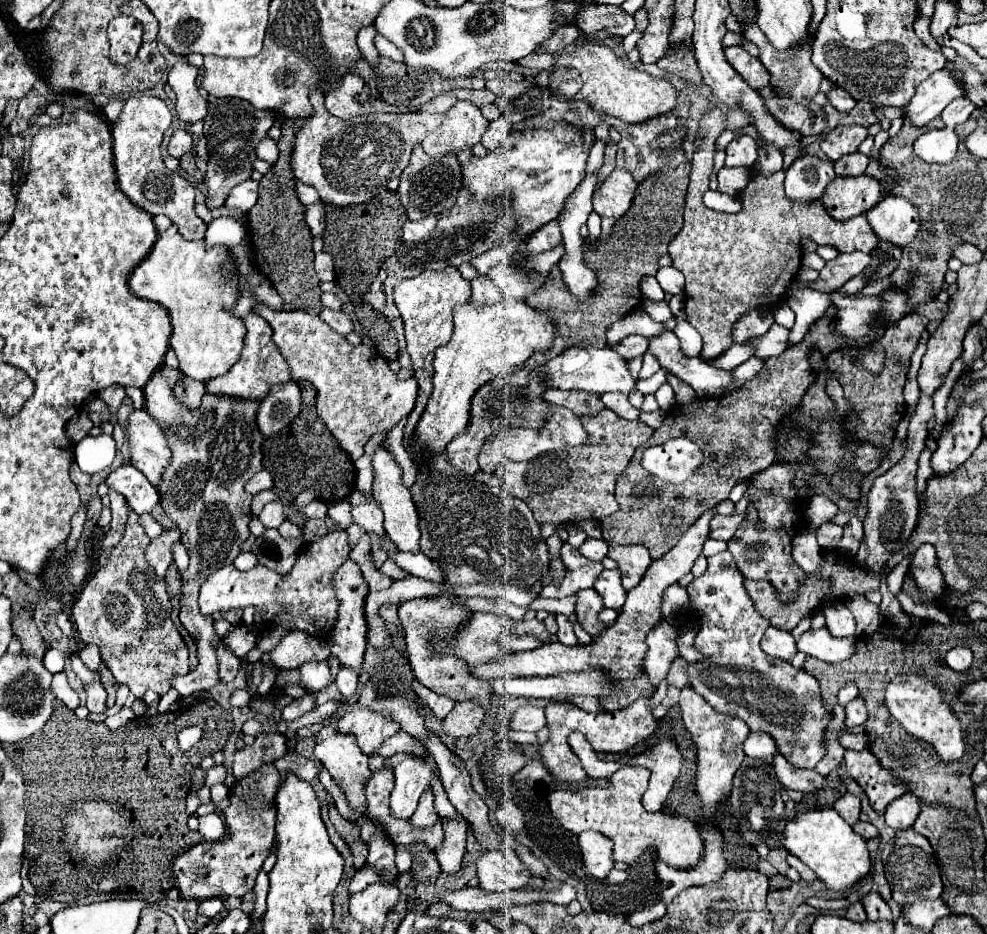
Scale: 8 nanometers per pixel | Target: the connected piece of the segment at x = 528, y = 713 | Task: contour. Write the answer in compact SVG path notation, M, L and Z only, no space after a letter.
M523 705L513 713L511 719L511 729L515 731L529 731L529 733L537 733L545 727L545 713L541 707L535 705Z

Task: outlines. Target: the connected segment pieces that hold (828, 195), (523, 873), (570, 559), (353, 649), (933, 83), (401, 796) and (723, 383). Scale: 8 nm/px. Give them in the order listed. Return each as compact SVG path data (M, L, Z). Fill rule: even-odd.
M867 175L859 177L835 177L825 193L823 207L835 221L847 221L851 217L867 213L881 199L881 187Z
M487 851L477 861L477 877L485 891L523 889L533 877L515 851Z
M563 543L561 549L563 563L567 567L567 575L559 583L549 583L543 587L543 597L567 597L575 595L579 589L593 587L593 581L603 571L601 563L595 563L587 557L583 557L577 549L573 549L569 543Z
M341 567L335 573L335 591L337 597L341 601L339 607L339 621L333 629L333 633L329 635L329 647L331 647L331 655L335 655L339 659L339 663L343 667L351 667L357 673L363 667L363 655L365 655L365 635L367 635L367 623L365 623L365 615L363 615L363 597L367 593L367 583L361 575L361 583L359 583L359 567Z
M947 69L935 71L927 81L917 85L913 99L903 107L903 119L911 121L913 127L925 127L957 97L963 97L961 79L949 75Z
M407 755L393 773L395 789L391 791L391 815L397 819L409 819L417 809L421 793L431 787L435 771L425 759Z
M665 331L663 335L653 337L647 351L657 357L661 367L691 385L699 397L721 397L723 389L731 383L731 371L715 369L699 357L685 357L673 331Z

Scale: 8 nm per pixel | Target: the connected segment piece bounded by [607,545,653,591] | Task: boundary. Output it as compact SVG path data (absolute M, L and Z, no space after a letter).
M623 545L623 547L615 547L609 549L607 557L611 557L613 561L617 561L617 567L621 571L621 585L629 591L633 587L639 585L641 577L645 575L647 567L651 565L651 557L647 553L647 549L639 547L639 545Z

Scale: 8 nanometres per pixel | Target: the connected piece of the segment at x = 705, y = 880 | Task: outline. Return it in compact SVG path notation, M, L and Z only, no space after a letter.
M703 825L699 835L703 841L705 853L701 855L699 865L689 867L689 869L679 869L682 879L672 882L673 886L668 886L670 896L675 897L679 891L683 891L687 887L717 883L727 869L727 861L723 857L723 835L707 825Z

